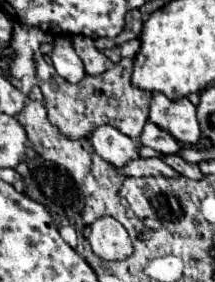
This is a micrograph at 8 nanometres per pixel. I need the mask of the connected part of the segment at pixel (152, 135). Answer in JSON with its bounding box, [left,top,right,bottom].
[139,123,181,153]

